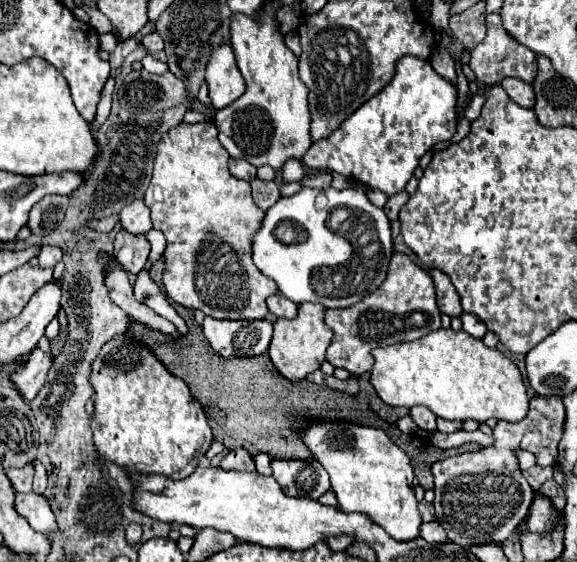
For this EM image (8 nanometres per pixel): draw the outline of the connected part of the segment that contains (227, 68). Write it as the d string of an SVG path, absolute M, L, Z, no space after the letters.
M229 44L219 46L211 54L205 82L209 86L209 98L215 110L229 106L245 92L245 80L235 64L233 48Z

